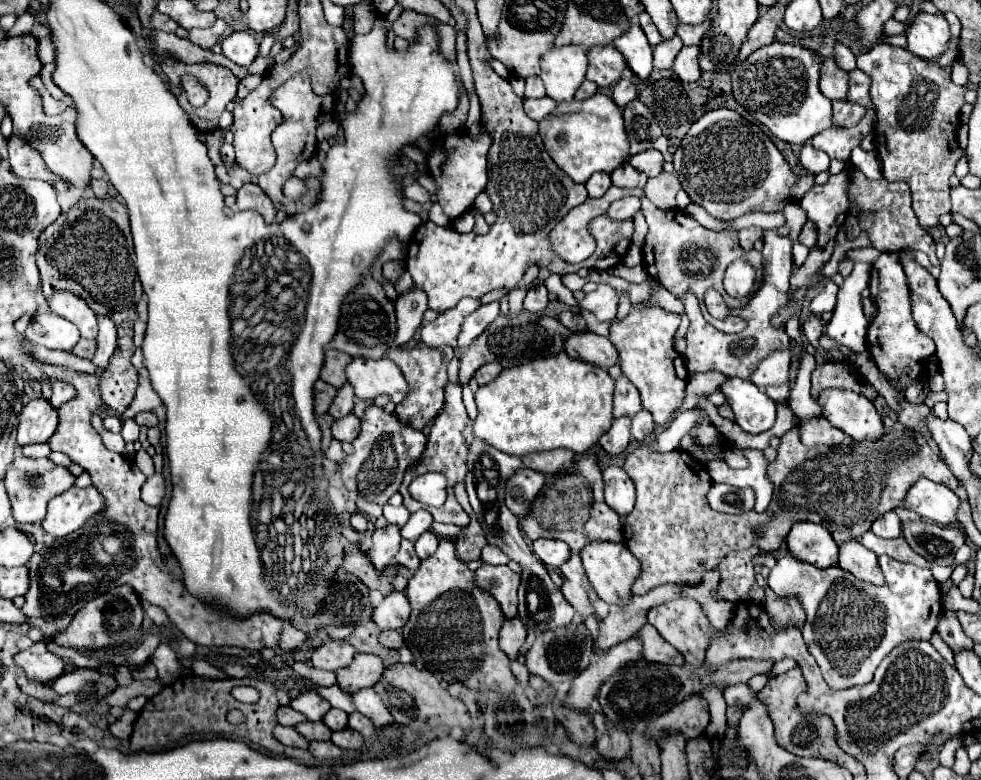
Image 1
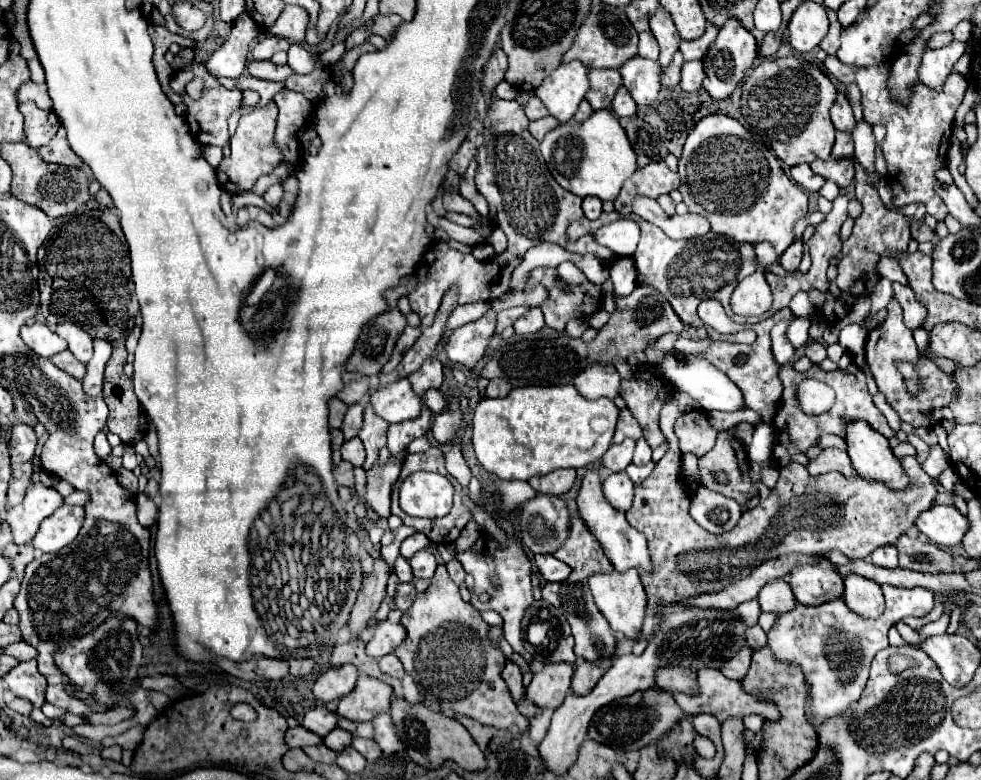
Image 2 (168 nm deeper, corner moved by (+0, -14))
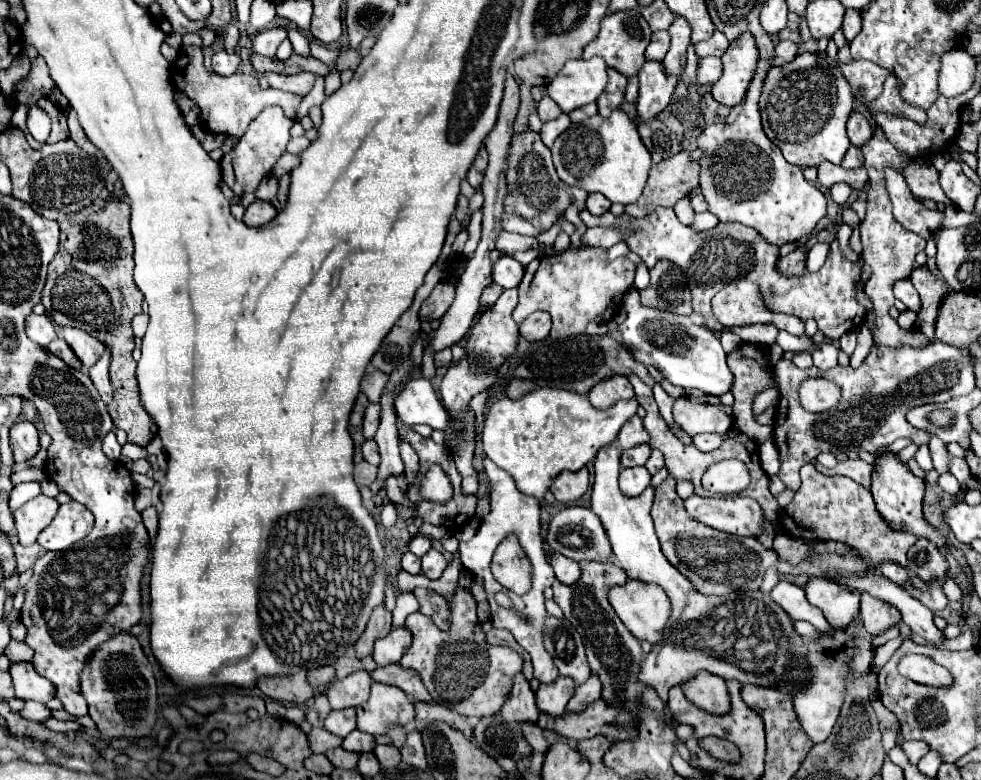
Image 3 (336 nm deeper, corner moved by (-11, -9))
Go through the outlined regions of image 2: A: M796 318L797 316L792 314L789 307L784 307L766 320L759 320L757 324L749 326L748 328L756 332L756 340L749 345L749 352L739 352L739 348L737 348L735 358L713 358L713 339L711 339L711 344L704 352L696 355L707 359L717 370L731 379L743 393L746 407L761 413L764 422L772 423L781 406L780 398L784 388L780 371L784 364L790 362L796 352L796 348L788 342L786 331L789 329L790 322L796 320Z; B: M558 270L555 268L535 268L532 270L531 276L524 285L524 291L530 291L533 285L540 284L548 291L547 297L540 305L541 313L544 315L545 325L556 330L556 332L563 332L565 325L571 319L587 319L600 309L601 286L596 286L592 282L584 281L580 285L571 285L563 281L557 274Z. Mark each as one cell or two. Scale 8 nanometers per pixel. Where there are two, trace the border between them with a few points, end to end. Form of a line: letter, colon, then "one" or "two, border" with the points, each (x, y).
A: two, border (791, 313), (788, 317), (782, 318), (769, 331), (773, 357), (782, 366)
B: one

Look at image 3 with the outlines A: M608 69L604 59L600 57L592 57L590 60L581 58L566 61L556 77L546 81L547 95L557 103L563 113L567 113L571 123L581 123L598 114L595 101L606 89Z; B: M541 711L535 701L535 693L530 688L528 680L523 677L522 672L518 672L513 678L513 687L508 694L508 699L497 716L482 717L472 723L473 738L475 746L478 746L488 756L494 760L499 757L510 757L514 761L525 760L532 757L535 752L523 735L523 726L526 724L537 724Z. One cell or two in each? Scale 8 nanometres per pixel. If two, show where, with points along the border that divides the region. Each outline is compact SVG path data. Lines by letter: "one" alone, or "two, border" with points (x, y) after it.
A: two, border (594, 102), (588, 102), (567, 114)
B: one

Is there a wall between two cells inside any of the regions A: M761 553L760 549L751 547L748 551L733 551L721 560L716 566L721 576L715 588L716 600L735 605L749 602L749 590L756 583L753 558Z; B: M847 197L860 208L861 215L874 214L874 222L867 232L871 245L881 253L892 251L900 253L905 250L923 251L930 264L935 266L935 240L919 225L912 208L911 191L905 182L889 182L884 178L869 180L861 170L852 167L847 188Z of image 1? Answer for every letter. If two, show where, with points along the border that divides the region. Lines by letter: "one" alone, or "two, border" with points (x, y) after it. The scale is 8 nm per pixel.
A: one
B: one

